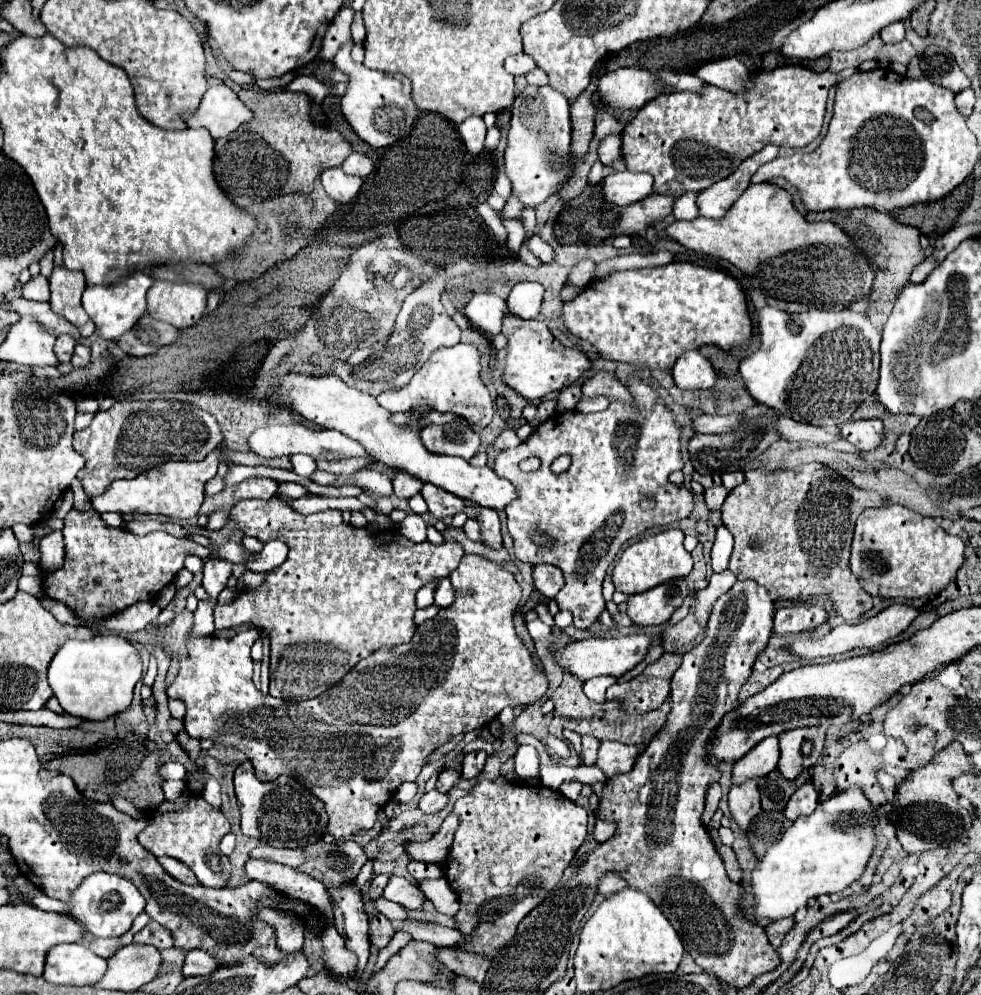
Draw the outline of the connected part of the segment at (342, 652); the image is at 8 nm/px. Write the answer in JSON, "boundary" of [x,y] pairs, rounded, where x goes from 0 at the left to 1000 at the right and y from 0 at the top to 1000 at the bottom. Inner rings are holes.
{"boundary":[[[275,501],[275,503],[247,503],[243,505],[236,515],[234,515],[234,523],[239,523],[243,527],[245,533],[251,535],[251,539],[261,539],[263,543],[290,543],[296,551],[294,555],[294,563],[283,569],[277,577],[271,579],[269,587],[261,593],[255,593],[255,595],[245,595],[245,599],[232,607],[232,609],[222,609],[220,615],[218,615],[218,625],[220,625],[220,631],[239,631],[247,627],[256,627],[265,631],[265,633],[271,633],[271,637],[275,639],[275,699],[279,702],[287,702],[287,704],[314,704],[314,702],[322,702],[326,699],[328,695],[332,695],[336,689],[340,689],[345,683],[351,681],[353,675],[357,675],[361,671],[363,665],[367,665],[369,661],[373,661],[377,655],[385,653],[387,649],[406,649],[406,647],[412,647],[420,641],[424,629],[422,629],[422,615],[424,615],[424,595],[440,585],[440,583],[446,583],[449,579],[459,579],[459,575],[463,575],[463,571],[469,567],[469,561],[473,559],[473,553],[469,547],[465,545],[453,545],[449,549],[442,549],[438,545],[432,545],[432,547],[420,547],[416,541],[408,539],[408,535],[404,533],[387,533],[383,535],[383,539],[375,539],[373,531],[361,531],[357,527],[351,527],[349,525],[349,515],[347,513],[332,513],[332,515],[324,515],[324,517],[316,517],[316,519],[308,519],[304,515],[300,515],[296,511],[296,507],[292,503],[285,503],[285,501]]]}

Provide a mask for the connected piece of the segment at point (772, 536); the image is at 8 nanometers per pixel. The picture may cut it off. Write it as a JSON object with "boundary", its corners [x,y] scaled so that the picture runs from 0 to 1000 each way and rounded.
{"boundary":[[[818,466],[805,472],[785,472],[781,468],[758,474],[760,482],[744,492],[736,509],[736,525],[748,539],[748,555],[744,573],[754,583],[769,583],[779,589],[789,603],[813,603],[832,597],[848,597],[850,611],[860,623],[873,623],[889,611],[889,599],[875,587],[875,581],[864,569],[871,525],[885,509],[901,509],[901,503],[891,492],[873,490],[842,466]]]}

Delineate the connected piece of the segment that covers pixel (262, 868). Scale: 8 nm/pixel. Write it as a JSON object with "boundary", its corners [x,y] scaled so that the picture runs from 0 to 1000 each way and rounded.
{"boundary":[[[253,864],[249,870],[249,876],[255,884],[263,884],[283,896],[290,896],[296,903],[304,903],[308,907],[322,911],[328,917],[328,923],[334,929],[340,929],[336,901],[330,888],[326,888],[324,884],[318,884],[310,876],[304,876],[300,872],[279,868],[273,864]]]}

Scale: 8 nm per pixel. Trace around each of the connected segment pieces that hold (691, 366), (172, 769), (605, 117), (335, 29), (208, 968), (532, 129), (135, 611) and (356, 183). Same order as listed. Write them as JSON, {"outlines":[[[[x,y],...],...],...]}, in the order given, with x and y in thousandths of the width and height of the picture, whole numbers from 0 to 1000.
{"outlines":[[[[701,352],[697,354],[687,370],[685,378],[691,390],[705,392],[705,390],[726,390],[730,384],[730,374],[726,366],[712,354],[712,352]]],[[[169,766],[167,768],[167,776],[163,776],[169,784],[175,784],[175,782],[188,782],[192,776],[190,772],[183,768],[183,766]]],[[[616,109],[616,111],[612,113],[612,117],[610,117],[610,121],[608,121],[608,133],[606,133],[606,137],[608,137],[610,143],[614,143],[614,141],[616,141],[618,137],[622,137],[622,135],[632,135],[634,129],[636,129],[636,127],[634,127],[634,123],[630,123],[626,111]]],[[[351,6],[338,20],[338,24],[334,26],[330,38],[328,38],[328,50],[326,50],[326,58],[328,60],[340,60],[343,52],[347,50],[349,44],[353,42],[359,42],[359,32],[357,32],[357,26],[359,26],[359,18],[361,18],[361,10]]],[[[194,955],[188,965],[188,981],[210,981],[224,973],[224,967],[210,955]]],[[[561,84],[536,86],[536,90],[530,92],[522,105],[518,149],[514,155],[516,177],[520,179],[522,191],[528,195],[530,203],[534,203],[536,209],[546,209],[563,193],[569,193],[579,183],[579,179],[583,177],[583,161],[579,155],[581,155],[581,113],[579,113],[577,96],[569,90],[565,90]]],[[[141,605],[135,611],[128,611],[128,615],[122,615],[114,619],[114,623],[106,623],[106,635],[141,635],[147,633],[151,627],[155,627],[163,617],[163,609],[159,605]]],[[[347,167],[330,171],[328,177],[326,177],[326,181],[328,181],[328,187],[330,187],[332,195],[336,199],[340,199],[343,203],[347,203],[347,205],[357,203],[365,195],[365,191],[367,191],[367,187],[371,183],[365,177],[353,175]]]]}

